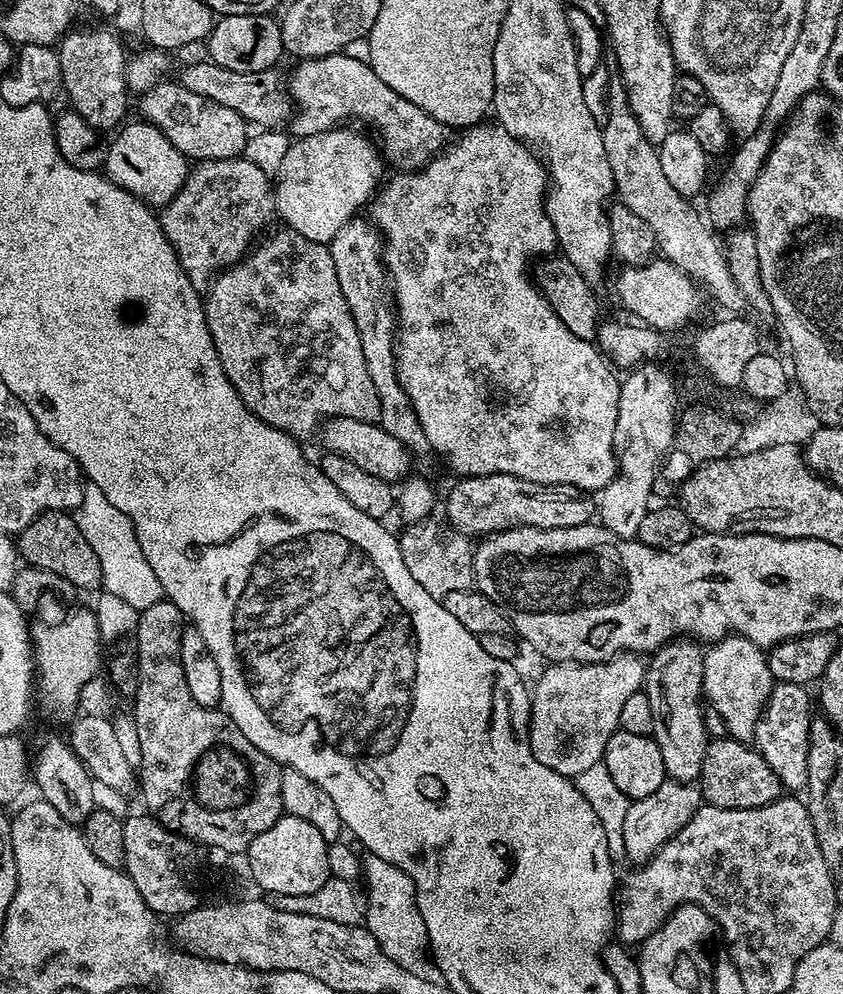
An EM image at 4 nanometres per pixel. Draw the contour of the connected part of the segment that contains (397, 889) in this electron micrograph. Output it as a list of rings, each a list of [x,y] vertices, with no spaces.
[[[371,854],[365,855],[362,860],[363,880],[368,887],[368,900],[366,896],[362,904],[362,920],[368,932],[374,934],[384,953],[398,962],[402,970],[410,970],[410,974],[418,974],[418,978],[429,978],[428,931],[418,910],[414,882],[402,870],[398,870],[398,866],[390,866],[386,858]]]

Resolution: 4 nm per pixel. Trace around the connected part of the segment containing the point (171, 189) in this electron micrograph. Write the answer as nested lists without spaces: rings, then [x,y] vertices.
[[[125,123],[115,133],[116,136],[107,145],[104,154],[103,175],[113,180],[122,190],[134,194],[149,206],[169,204],[178,194],[178,190],[186,182],[190,171],[190,161],[176,147],[162,130],[152,124]]]

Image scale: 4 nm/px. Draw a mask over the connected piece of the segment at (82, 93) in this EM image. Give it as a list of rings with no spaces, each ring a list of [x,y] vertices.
[[[80,28],[60,39],[58,51],[62,66],[62,86],[70,96],[71,111],[77,112],[94,129],[116,130],[125,123],[130,89],[124,48],[108,28]]]

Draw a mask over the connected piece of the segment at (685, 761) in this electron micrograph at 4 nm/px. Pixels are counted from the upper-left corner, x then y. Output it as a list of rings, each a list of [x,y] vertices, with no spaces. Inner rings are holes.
[[[677,638],[657,648],[647,661],[642,691],[650,698],[650,710],[654,710],[651,737],[662,750],[667,779],[677,784],[699,781],[710,739],[709,733],[704,733],[704,652],[701,645],[691,638]]]

